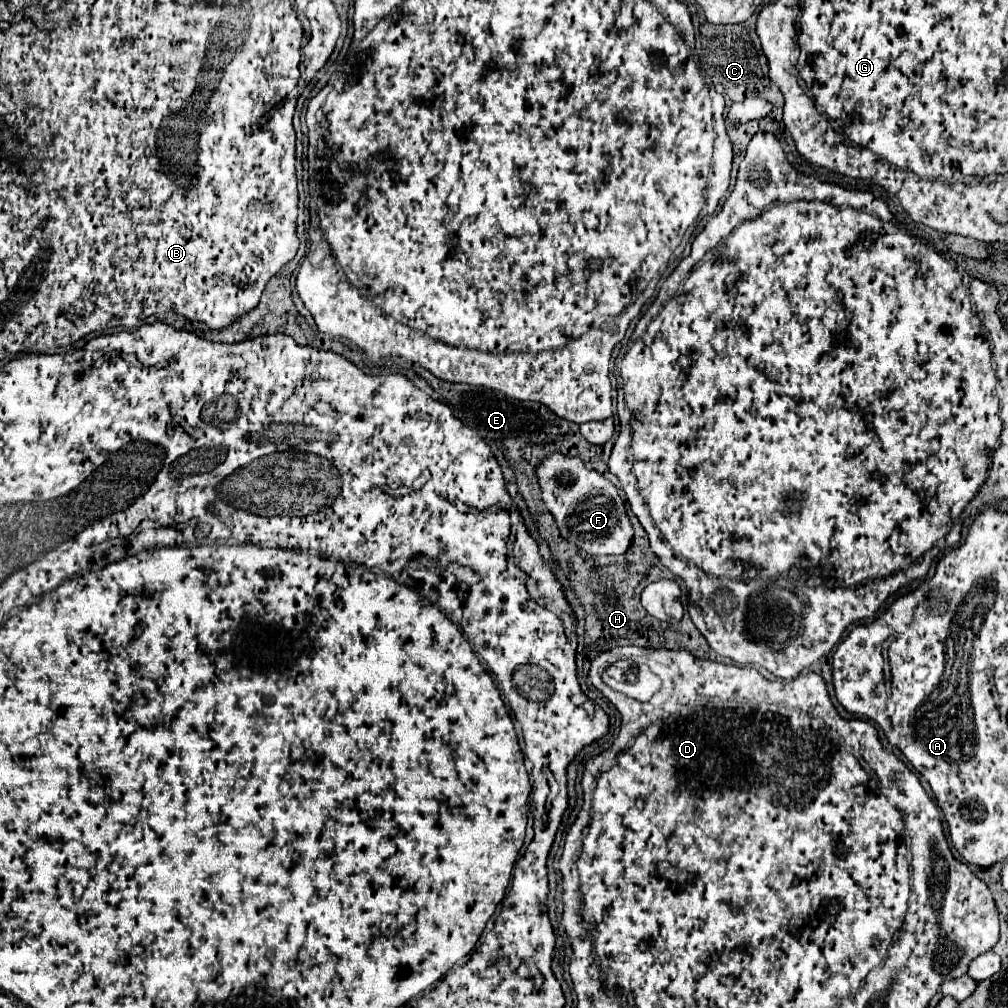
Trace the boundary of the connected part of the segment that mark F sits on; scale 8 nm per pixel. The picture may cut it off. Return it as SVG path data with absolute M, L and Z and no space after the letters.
M552 454L538 468L538 482L540 482L540 490L542 490L542 500L544 500L546 508L552 512L552 516L556 518L560 534L566 540L570 540L572 544L576 544L578 548L582 548L584 552L594 554L594 556L598 556L598 554L624 554L628 550L628 546L632 542L632 534L634 534L632 524L626 516L626 508L624 508L624 502L622 502L618 490L602 474L588 470L580 458Z

